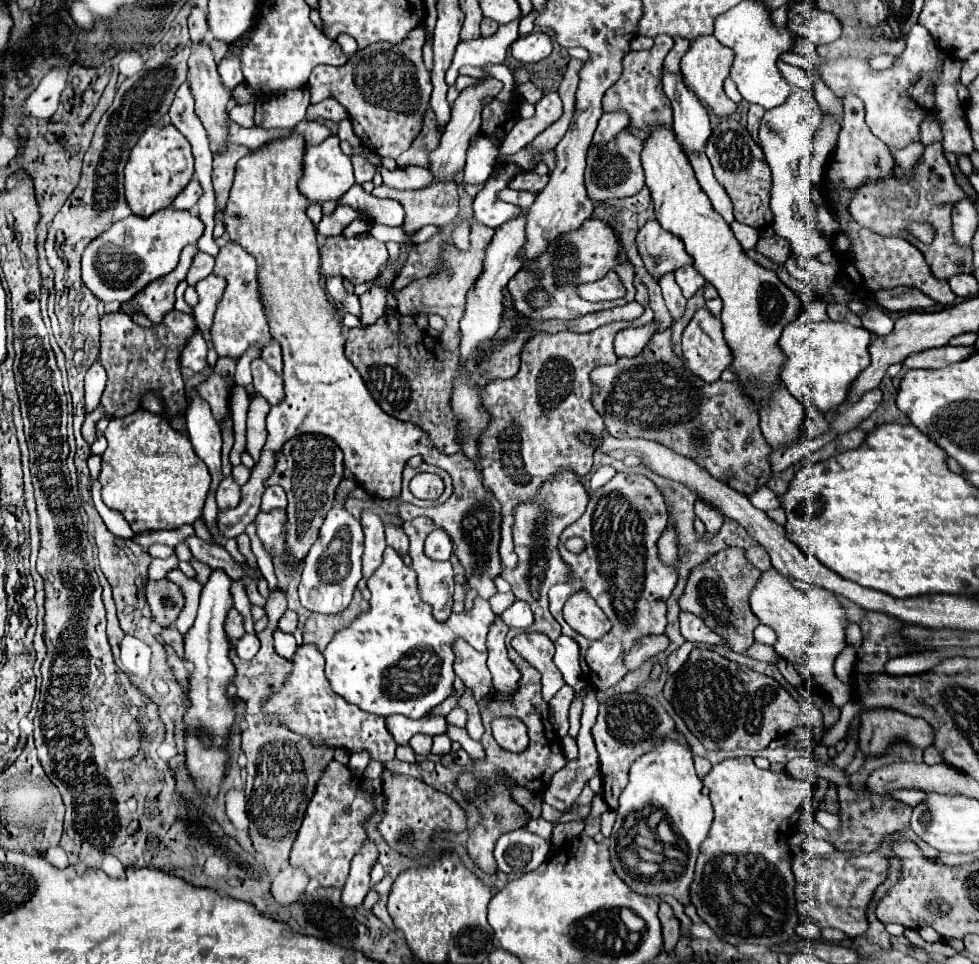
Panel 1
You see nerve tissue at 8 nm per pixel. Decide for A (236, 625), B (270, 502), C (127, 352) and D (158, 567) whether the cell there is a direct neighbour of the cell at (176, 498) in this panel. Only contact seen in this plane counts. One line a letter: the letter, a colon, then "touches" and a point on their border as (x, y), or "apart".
A: apart
B: apart
C: touches (126, 415)
D: apart

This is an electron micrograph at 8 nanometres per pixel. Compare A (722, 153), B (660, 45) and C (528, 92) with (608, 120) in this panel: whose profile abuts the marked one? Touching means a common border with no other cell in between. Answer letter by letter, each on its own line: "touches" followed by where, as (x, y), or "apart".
A: apart
B: touches (620, 111)
C: apart

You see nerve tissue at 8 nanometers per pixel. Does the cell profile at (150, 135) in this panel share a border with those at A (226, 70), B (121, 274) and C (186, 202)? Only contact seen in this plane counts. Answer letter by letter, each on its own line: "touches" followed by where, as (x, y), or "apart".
A: apart
B: touches (152, 213)
C: touches (181, 190)

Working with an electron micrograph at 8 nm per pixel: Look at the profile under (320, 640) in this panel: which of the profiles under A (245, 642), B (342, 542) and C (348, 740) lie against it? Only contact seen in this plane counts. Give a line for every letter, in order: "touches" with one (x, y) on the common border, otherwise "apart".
A: apart
B: touches (336, 612)
C: touches (314, 646)

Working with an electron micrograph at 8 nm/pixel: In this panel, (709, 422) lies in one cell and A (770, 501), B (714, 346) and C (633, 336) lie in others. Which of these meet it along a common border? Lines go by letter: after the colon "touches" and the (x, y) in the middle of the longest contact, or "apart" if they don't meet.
A: touches (757, 489)
B: touches (696, 375)
C: touches (640, 351)

